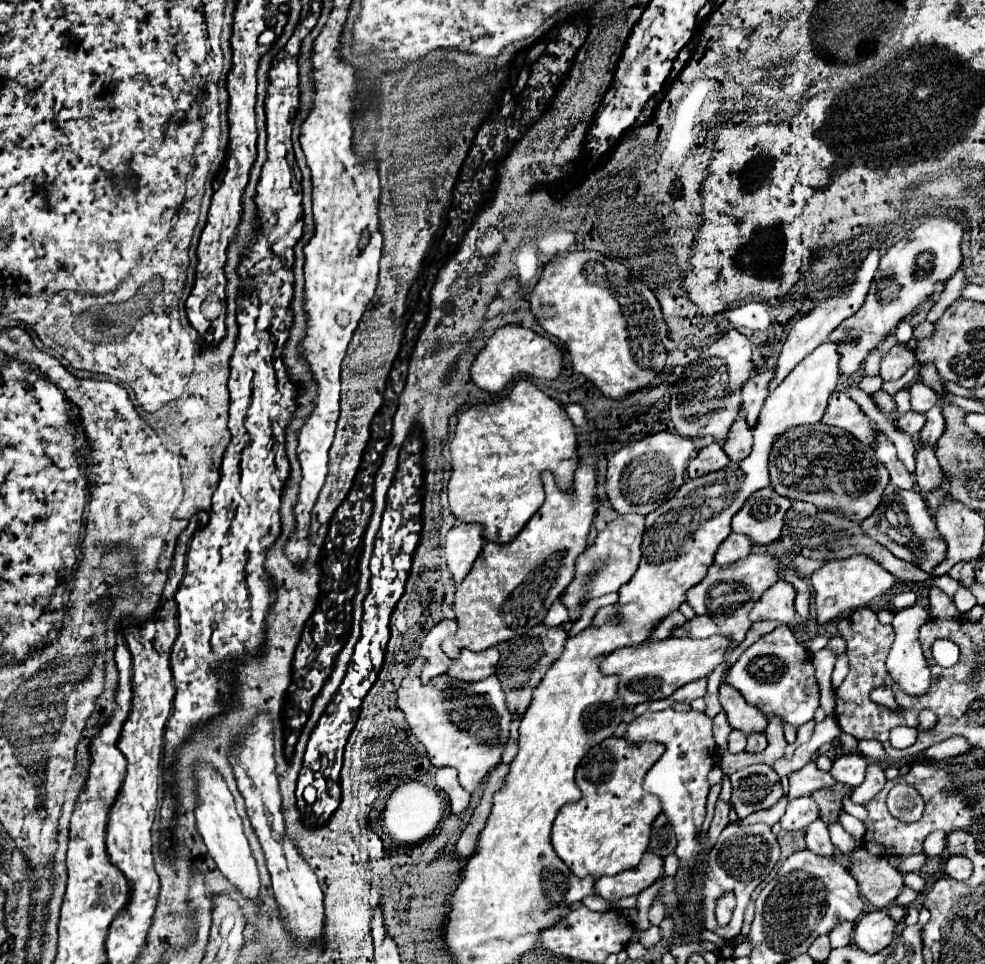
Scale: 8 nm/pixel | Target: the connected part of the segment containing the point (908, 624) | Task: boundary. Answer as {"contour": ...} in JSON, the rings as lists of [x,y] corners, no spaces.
{"contour":[[[911,606],[911,608],[899,610],[899,612],[895,612],[895,618],[893,618],[895,642],[893,642],[893,648],[891,648],[889,658],[887,658],[887,670],[889,670],[891,678],[897,682],[897,686],[911,696],[923,696],[925,690],[929,688],[929,682],[931,682],[929,666],[925,662],[921,642],[919,642],[919,628],[927,620],[929,620],[929,612],[921,606]]]}

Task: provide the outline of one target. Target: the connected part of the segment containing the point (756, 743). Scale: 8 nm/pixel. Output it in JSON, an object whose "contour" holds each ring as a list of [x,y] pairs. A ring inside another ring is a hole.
{"contour":[[[751,734],[747,738],[747,748],[745,752],[763,752],[767,748],[767,738],[765,734]]]}

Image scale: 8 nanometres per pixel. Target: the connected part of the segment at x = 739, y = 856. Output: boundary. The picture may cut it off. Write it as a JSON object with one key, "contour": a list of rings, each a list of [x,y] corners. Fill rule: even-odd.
{"contour":[[[729,824],[721,832],[721,836],[717,838],[715,846],[709,852],[709,864],[707,864],[707,870],[705,870],[705,886],[703,886],[705,928],[717,932],[721,938],[733,940],[741,932],[743,910],[747,908],[753,890],[773,872],[775,864],[779,862],[779,856],[781,856],[779,842],[777,842],[775,834],[771,832],[771,826],[767,826],[767,824],[751,824],[751,826]],[[723,892],[735,892],[735,896],[739,896],[739,904],[737,904],[737,908],[733,912],[733,918],[727,926],[719,926],[717,920],[715,920],[715,902],[717,902],[717,898],[721,898]]]}

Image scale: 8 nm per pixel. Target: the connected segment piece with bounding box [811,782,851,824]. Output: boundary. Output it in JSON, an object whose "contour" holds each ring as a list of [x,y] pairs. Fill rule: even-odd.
{"contour":[[[837,782],[835,786],[827,786],[827,788],[821,788],[817,790],[813,796],[813,800],[817,802],[819,806],[819,818],[829,824],[829,822],[837,822],[837,816],[841,812],[841,806],[843,806],[843,798],[845,794],[849,796],[851,794],[851,788]]]}

